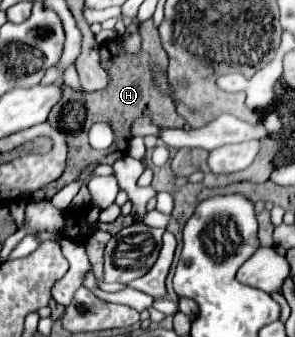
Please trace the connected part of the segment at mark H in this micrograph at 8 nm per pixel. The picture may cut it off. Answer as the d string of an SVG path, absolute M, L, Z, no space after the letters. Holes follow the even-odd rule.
M153 21L141 23L139 31L141 31L143 47L141 47L141 51L137 55L125 55L125 52L121 49L121 40L119 39L110 41L107 45L101 47L101 65L108 71L111 78L105 89L95 91L95 93L77 93L77 91L67 87L67 91L63 91L63 99L59 101L59 105L61 105L59 127L65 131L67 141L69 141L69 159L67 159L67 169L65 169L67 173L59 179L61 185L71 183L83 171L83 167L91 163L91 159L93 159L93 164L113 165L115 161L124 155L123 151L127 151L127 143L133 137L131 135L133 121L143 117L143 115L151 117L153 123L159 125L159 127L183 127L185 125L185 119L177 113L175 105L169 99L163 99L163 95L159 95L159 91L155 91L155 85L151 83L151 73L149 73L151 59L155 59L155 63L159 63L163 69L167 67L167 53L161 47L159 33L157 33ZM112 59L113 71L111 69ZM97 121L107 121L110 124L115 123L117 127L123 127L123 143L119 143L117 149L111 147L109 151L106 150L104 153L93 149L95 155L89 157L91 145L87 143L87 131Z

